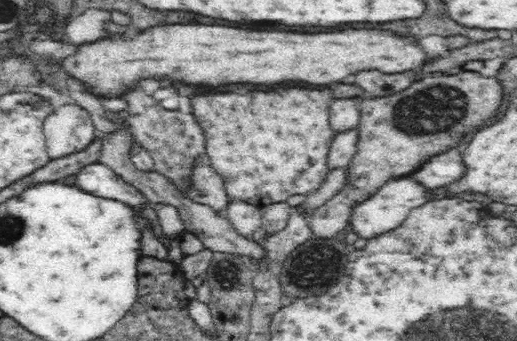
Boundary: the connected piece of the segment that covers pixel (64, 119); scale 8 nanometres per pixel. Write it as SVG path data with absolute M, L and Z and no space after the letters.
M78 104L59 107L45 121L47 153L51 159L85 149L96 134L89 112Z

